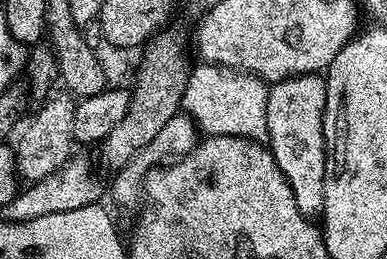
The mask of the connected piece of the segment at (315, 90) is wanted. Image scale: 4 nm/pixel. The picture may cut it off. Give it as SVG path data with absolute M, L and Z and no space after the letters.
M315 72L275 81L268 89L263 117L267 147L278 162L278 170L282 170L286 182L290 182L290 190L294 190L294 202L298 202L298 210L303 216L309 218L319 217L324 211L324 179L326 178L326 142L324 141L326 86L324 81L325 77Z

